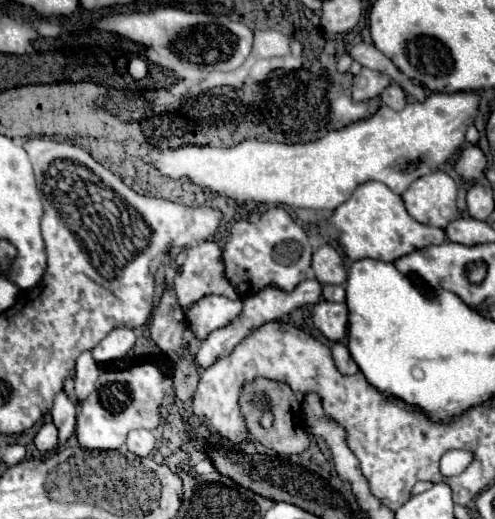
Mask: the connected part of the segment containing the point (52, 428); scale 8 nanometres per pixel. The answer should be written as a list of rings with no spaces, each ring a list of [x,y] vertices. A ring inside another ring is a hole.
[[[44,423],[38,431],[38,435],[34,437],[34,445],[38,447],[40,453],[48,453],[54,451],[58,447],[58,429],[54,423]]]

